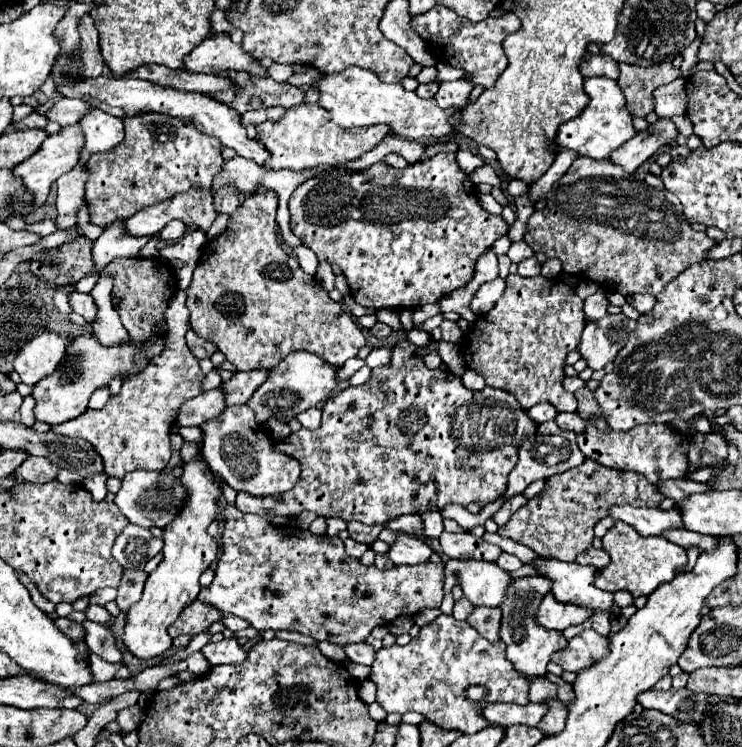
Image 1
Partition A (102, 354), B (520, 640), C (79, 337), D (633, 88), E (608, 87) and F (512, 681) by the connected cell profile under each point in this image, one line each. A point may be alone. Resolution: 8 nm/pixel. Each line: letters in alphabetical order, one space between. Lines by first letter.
A C
B
D
E
F

